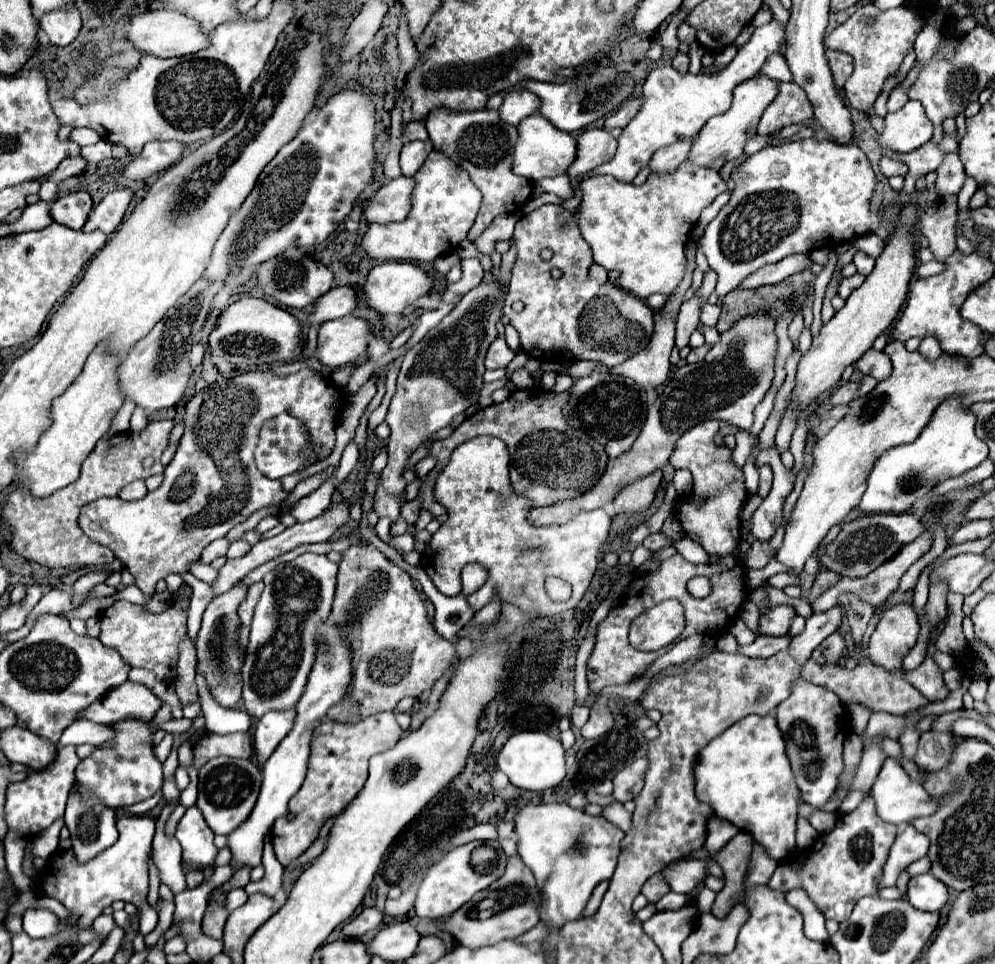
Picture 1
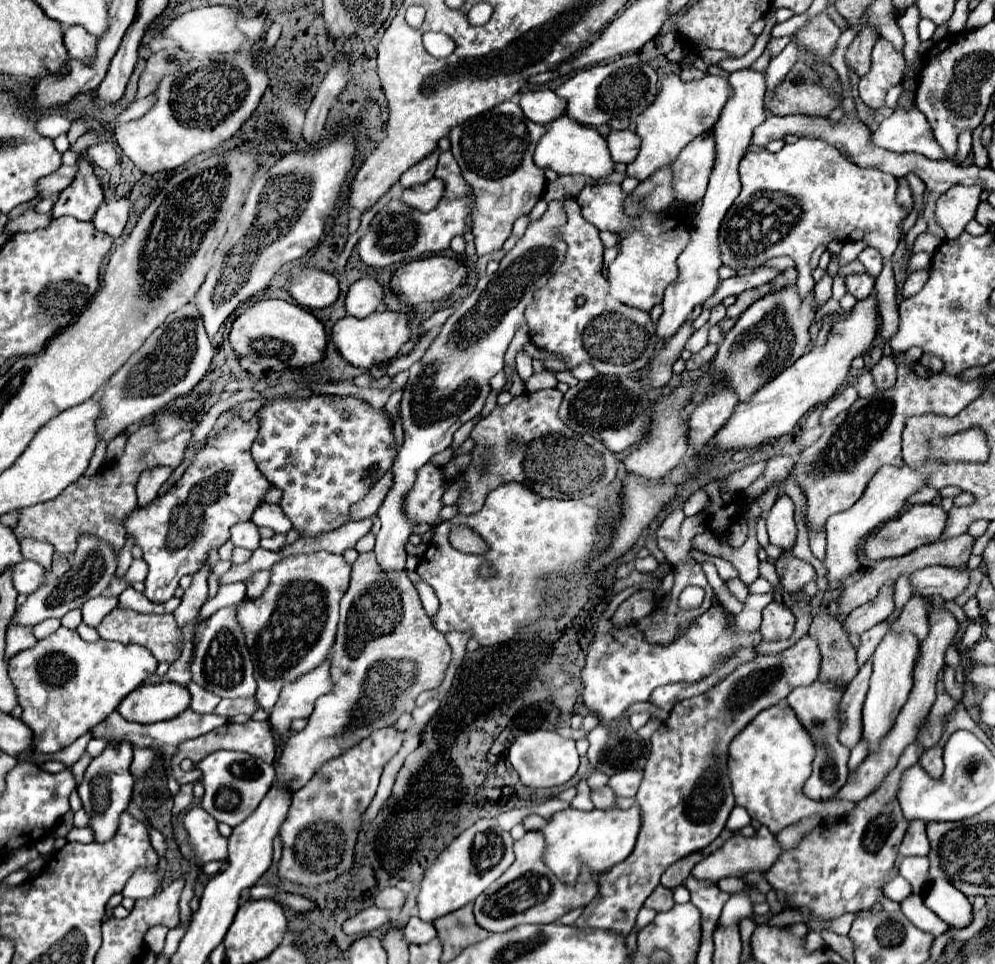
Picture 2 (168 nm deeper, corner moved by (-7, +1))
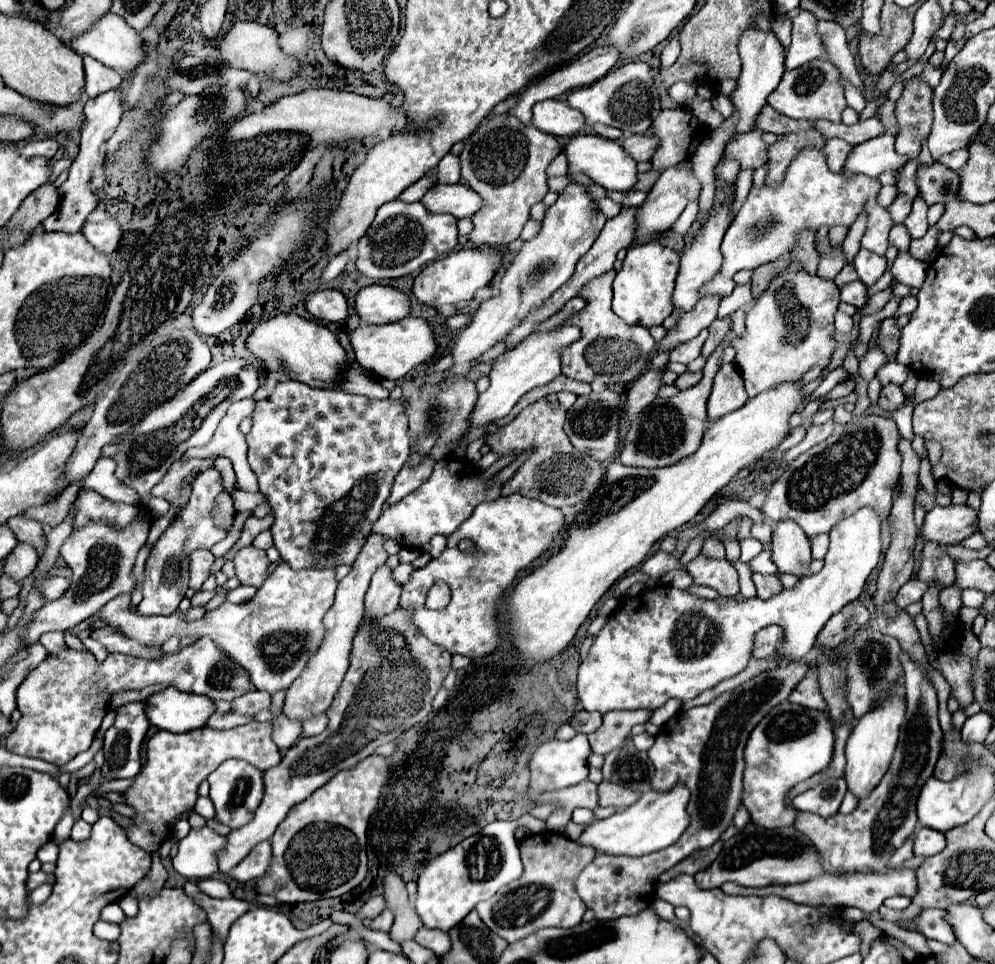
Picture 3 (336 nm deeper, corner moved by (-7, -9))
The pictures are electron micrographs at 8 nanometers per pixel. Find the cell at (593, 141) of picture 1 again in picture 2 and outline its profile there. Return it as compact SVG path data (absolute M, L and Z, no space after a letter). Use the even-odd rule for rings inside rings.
M612 130L606 136L606 144L610 150L610 158L612 162L632 162L638 154L638 136L632 130ZM620 132L620 134L618 134Z

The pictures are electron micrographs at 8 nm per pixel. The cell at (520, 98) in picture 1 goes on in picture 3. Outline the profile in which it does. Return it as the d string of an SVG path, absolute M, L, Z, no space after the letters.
M554 98L534 104L532 126L552 136L576 136L580 130L584 130L586 120L582 112L570 108L564 100Z

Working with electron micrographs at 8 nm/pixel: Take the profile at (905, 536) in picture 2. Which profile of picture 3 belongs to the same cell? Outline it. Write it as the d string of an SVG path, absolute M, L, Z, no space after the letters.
M968 504L934 506L920 530L922 540L934 540L940 544L958 544L978 530L978 512Z

